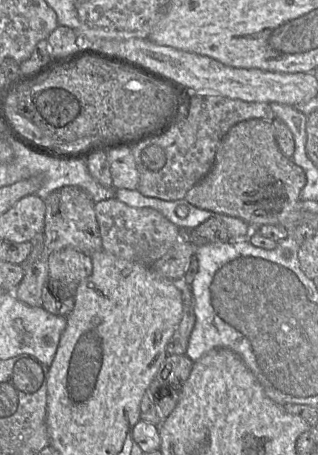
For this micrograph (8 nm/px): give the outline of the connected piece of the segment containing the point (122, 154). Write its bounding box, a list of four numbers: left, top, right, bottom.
[106,147,140,190]

